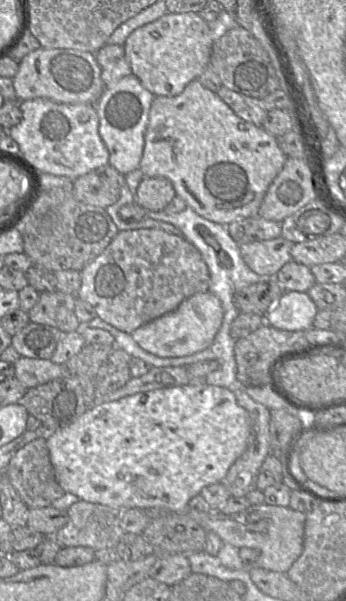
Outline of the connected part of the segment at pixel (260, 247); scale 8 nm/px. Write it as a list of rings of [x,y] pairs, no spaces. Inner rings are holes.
[[[283,237],[254,241],[239,245],[247,266],[261,276],[275,276],[284,264],[292,260],[290,251],[294,242]]]

